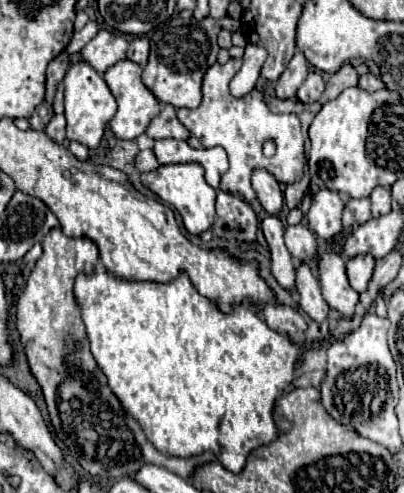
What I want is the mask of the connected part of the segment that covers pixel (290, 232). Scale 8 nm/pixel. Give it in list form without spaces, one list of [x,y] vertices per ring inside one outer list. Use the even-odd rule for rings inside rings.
[[[303,224],[285,228],[285,246],[293,258],[299,258],[297,262],[309,262],[317,256],[315,234],[311,234],[311,230]]]

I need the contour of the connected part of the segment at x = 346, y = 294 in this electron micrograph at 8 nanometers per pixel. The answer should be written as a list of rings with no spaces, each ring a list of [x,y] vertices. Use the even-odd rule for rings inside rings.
[[[327,250],[319,254],[317,266],[319,266],[321,292],[327,304],[339,310],[341,316],[347,316],[347,318],[353,316],[359,294],[349,286],[347,272],[345,272],[345,258],[339,252]]]

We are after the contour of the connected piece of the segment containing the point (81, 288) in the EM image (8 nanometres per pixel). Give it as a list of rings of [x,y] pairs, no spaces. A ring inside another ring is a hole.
[[[103,270],[91,276],[77,276],[75,300],[87,330],[91,354],[107,376],[109,388],[159,452],[177,458],[213,452],[223,468],[239,474],[251,450],[279,438],[281,430],[273,414],[275,404],[291,386],[295,368],[305,362],[307,344],[297,344],[287,334],[271,330],[251,306],[241,304],[231,314],[223,314],[195,290],[185,274],[169,284],[159,284],[119,282]]]

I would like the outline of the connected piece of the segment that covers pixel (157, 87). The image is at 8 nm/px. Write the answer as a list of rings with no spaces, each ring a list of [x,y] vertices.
[[[177,16],[151,34],[151,54],[149,64],[143,70],[143,84],[155,94],[161,104],[171,104],[177,110],[197,108],[201,104],[201,78],[203,72],[217,60],[217,34],[221,28],[237,32],[241,28],[241,22],[229,16],[219,20],[207,16],[201,22],[195,18],[183,20]]]

